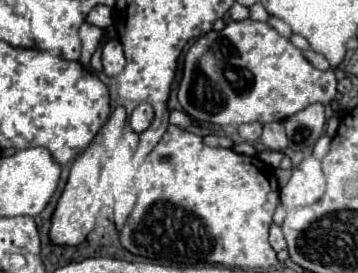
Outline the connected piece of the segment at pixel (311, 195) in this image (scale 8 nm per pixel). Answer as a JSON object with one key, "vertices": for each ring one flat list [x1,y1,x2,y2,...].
{"vertices":[[307,156,299,166,293,168,291,180,281,188,281,202,285,208,297,208,317,202,323,196,325,178,321,162,313,156]]}

